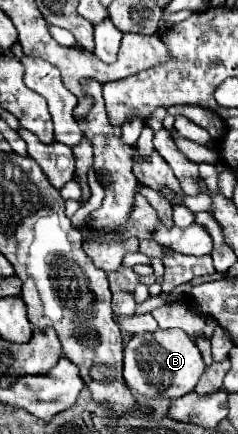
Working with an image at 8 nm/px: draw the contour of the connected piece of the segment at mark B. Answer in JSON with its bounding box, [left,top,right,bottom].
[124,329,206,397]

